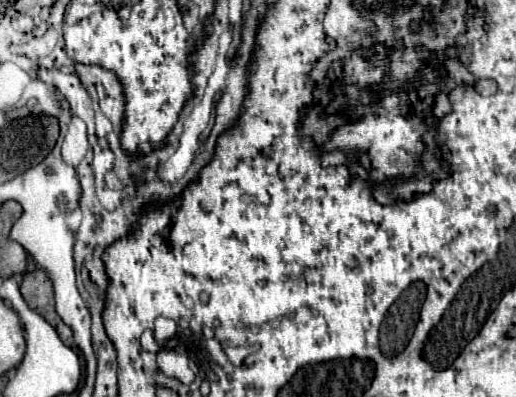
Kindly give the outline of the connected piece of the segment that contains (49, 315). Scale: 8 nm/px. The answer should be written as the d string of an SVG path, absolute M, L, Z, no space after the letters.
M37 269L37 271L31 271L31 273L23 275L21 295L25 297L27 305L33 311L41 313L41 317L45 317L45 321L49 321L49 325L53 325L57 329L57 335L61 337L61 341L65 341L65 345L69 345L71 349L75 349L71 329L55 313L53 285L51 285L51 279L47 277L47 273L43 269Z

